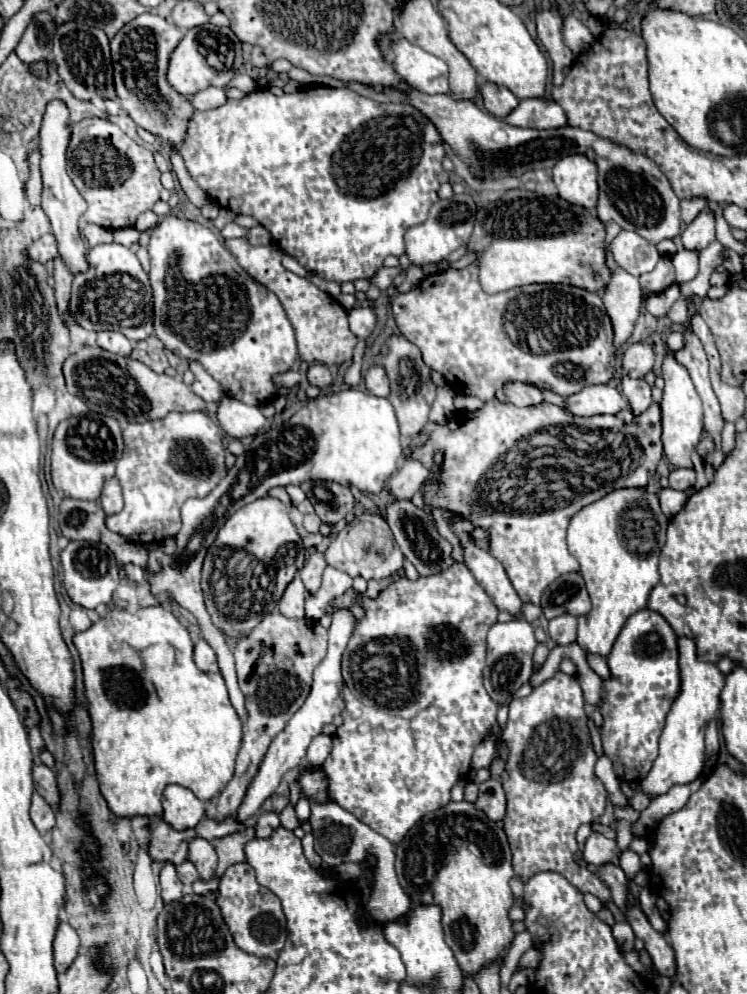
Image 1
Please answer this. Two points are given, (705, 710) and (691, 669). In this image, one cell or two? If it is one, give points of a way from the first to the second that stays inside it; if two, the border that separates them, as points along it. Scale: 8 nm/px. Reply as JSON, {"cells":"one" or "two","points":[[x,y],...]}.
{"cells":"one","points":[[690,691]]}

